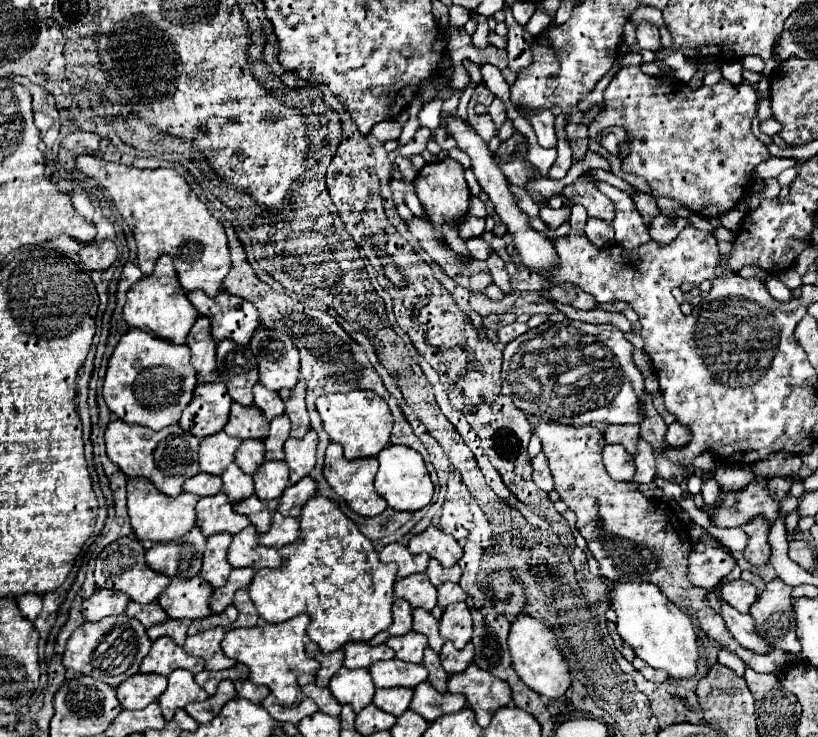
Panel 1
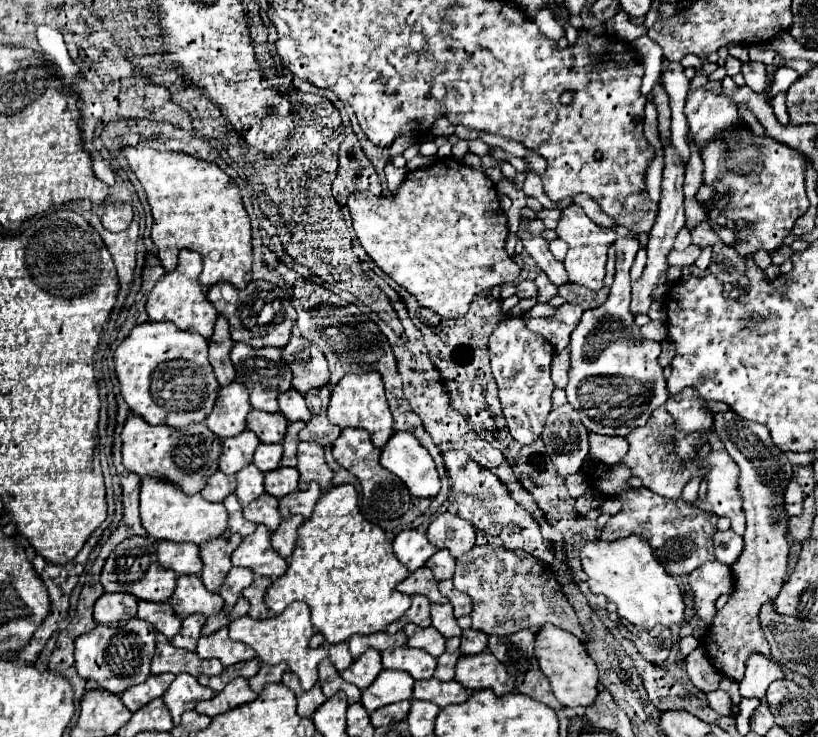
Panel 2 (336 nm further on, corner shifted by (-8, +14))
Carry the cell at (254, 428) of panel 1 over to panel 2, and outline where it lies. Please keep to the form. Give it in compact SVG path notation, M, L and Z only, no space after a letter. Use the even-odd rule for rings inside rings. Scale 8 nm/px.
M252 410L248 414L248 430L258 434L262 444L278 444L284 440L286 434L286 418L282 414L266 414L260 410Z

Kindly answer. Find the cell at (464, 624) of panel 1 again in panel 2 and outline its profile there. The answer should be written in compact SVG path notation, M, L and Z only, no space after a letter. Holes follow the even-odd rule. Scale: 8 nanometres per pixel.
M474 546L456 560L452 582L460 592L472 598L474 610L470 618L476 630L494 636L510 636L524 628L540 630L544 624L554 624L566 632L572 632L586 644L588 634L582 630L572 604L566 600L556 578L548 574L552 574L548 566L524 550Z

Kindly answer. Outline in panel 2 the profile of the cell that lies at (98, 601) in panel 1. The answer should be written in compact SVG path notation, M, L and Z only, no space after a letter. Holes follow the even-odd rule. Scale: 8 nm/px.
M102 594L94 606L94 618L104 626L136 618L136 612L138 600L130 594Z

